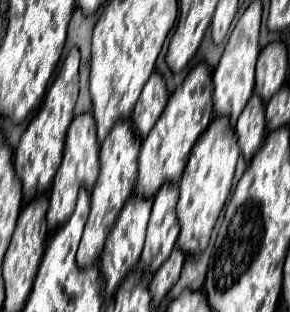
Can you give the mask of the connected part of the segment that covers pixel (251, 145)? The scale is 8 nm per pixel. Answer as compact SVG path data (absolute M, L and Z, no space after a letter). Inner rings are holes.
M253 95L249 99L235 125L235 133L239 137L243 157L249 163L265 139L265 103L259 95Z

